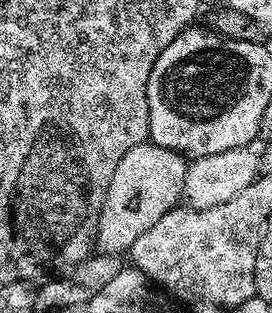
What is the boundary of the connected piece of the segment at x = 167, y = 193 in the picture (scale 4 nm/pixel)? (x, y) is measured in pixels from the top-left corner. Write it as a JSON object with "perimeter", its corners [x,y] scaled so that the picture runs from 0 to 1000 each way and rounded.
{"perimeter":[[[555,447],[507,460],[434,511],[419,562],[404,562],[404,601],[390,601],[390,639],[360,690],[353,786],[386,812],[430,818],[482,802],[493,767],[522,741],[551,741],[596,690],[665,655],[695,508],[625,473],[596,473]]]}

